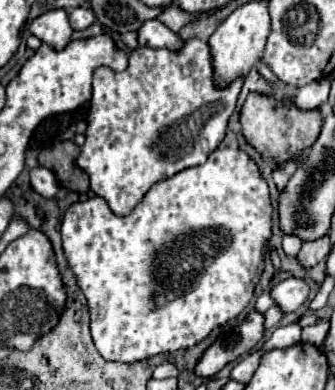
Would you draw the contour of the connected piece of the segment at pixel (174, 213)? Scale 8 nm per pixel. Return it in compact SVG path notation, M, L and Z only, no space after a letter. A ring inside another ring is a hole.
M224 147L224 149L216 149L210 153L208 161L204 165L198 167L190 167L184 169L168 179L158 181L146 195L144 199L134 207L132 213L118 217L112 213L112 209L108 207L106 199L102 197L92 197L86 201L78 201L74 203L62 219L62 245L64 245L64 253L70 261L70 267L74 269L76 277L78 277L78 285L82 289L82 293L86 293L88 305L90 305L90 329L92 329L92 339L94 345L98 349L98 353L108 359L108 361L118 361L118 363L136 363L136 361L144 361L150 359L154 355L162 355L162 353L174 353L180 349L192 349L194 345L198 345L202 339L206 339L216 327L224 325L226 321L238 317L244 307L250 303L252 295L254 295L254 281L256 275L262 271L264 265L264 255L268 251L268 241L272 237L272 201L270 201L270 191L268 191L268 183L264 181L258 165L250 159L248 153L244 153L242 149L232 149L232 147ZM182 239L186 239L186 289L182 289L182 293L166 293L166 289L162 289L162 285L158 285L158 277L154 277L154 261L158 261L158 253L166 253L166 249L172 249L174 245L178 245Z

